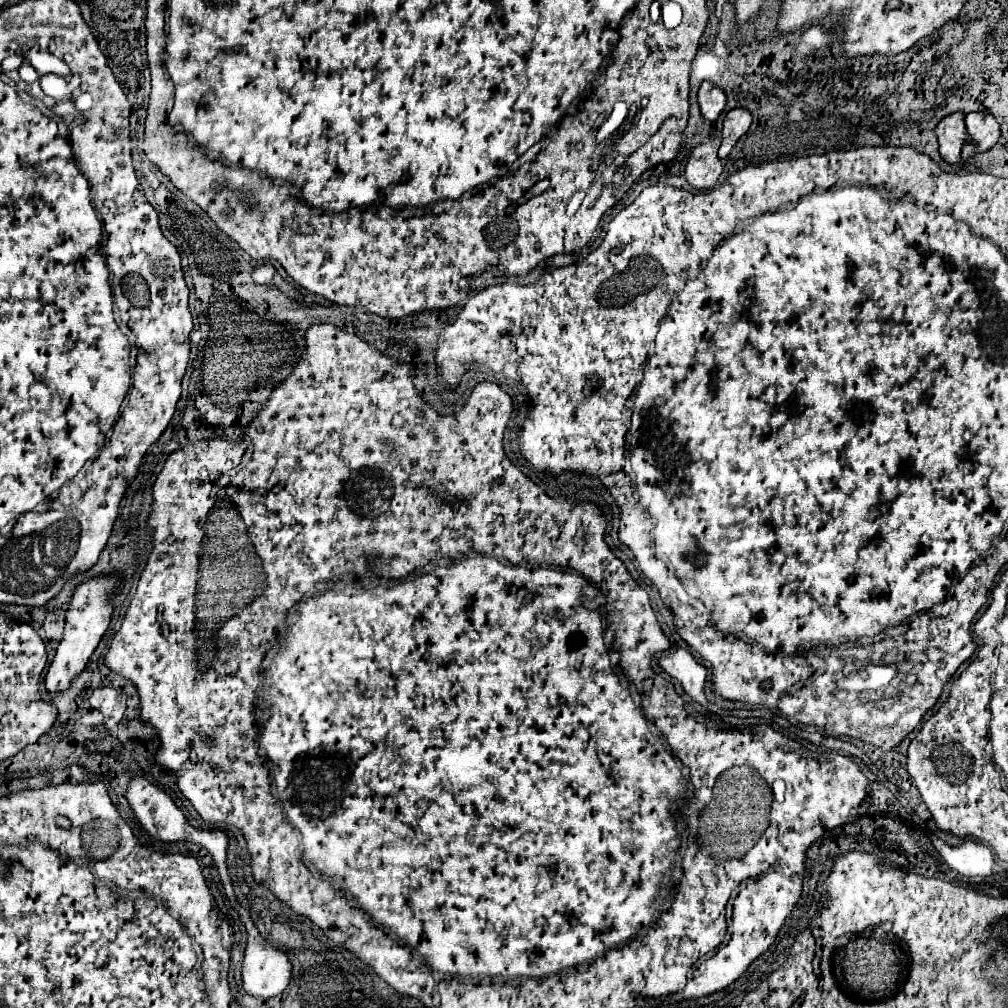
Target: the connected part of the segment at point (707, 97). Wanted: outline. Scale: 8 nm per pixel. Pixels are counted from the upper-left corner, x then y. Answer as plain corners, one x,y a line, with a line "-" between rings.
702,82
700,90
698,90
698,104
702,110
702,116
710,122
714,122
718,118
718,114
724,110
726,106
726,96
720,88
716,88
710,82

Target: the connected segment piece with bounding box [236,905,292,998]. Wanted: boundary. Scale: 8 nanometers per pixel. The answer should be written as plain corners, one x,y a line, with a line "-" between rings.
241,905
237,907
236,910
240,912
242,924
244,924
246,932
248,932
248,942
246,942
244,962
242,962
242,982
244,982
242,986
244,986
246,994
250,994
250,996
254,996
254,998
272,998
272,996
278,996
278,994
288,986
288,982
290,982
290,974
292,974
290,960
288,960
288,956
286,956
282,950
272,948
272,946
260,936
260,932
256,930
250,914
248,914
248,912
245,913

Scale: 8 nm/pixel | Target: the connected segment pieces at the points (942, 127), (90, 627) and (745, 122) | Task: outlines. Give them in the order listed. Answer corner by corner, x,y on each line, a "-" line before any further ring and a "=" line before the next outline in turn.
954,112
942,118
936,126
936,136
940,144
940,156
946,162
958,162
960,150
966,140
966,126
964,126
964,114
=
98,576
92,580
86,580
84,584
80,584
72,596
72,606
66,614
66,626
64,626
64,638
56,650
56,656
48,668
46,674
46,690
50,696
56,696
64,690
70,688
70,684
76,680
76,676
86,668
92,652
96,650
100,638
104,636
108,624
110,624
110,616
112,616
112,606
108,602
108,596
112,594
112,590
118,586
114,576
=
734,108
726,114
724,126
722,126
722,144
718,150
720,158
726,158
730,154
730,150
734,148
738,138
748,132
750,124
752,124
752,116
746,108

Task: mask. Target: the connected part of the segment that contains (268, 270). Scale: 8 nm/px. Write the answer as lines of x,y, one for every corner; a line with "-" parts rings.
266,262
266,264
258,264
258,266
254,268
254,272
252,272
252,280
254,280
256,284
270,284
274,272
276,272
276,268
274,268
272,264
268,264
268,262

